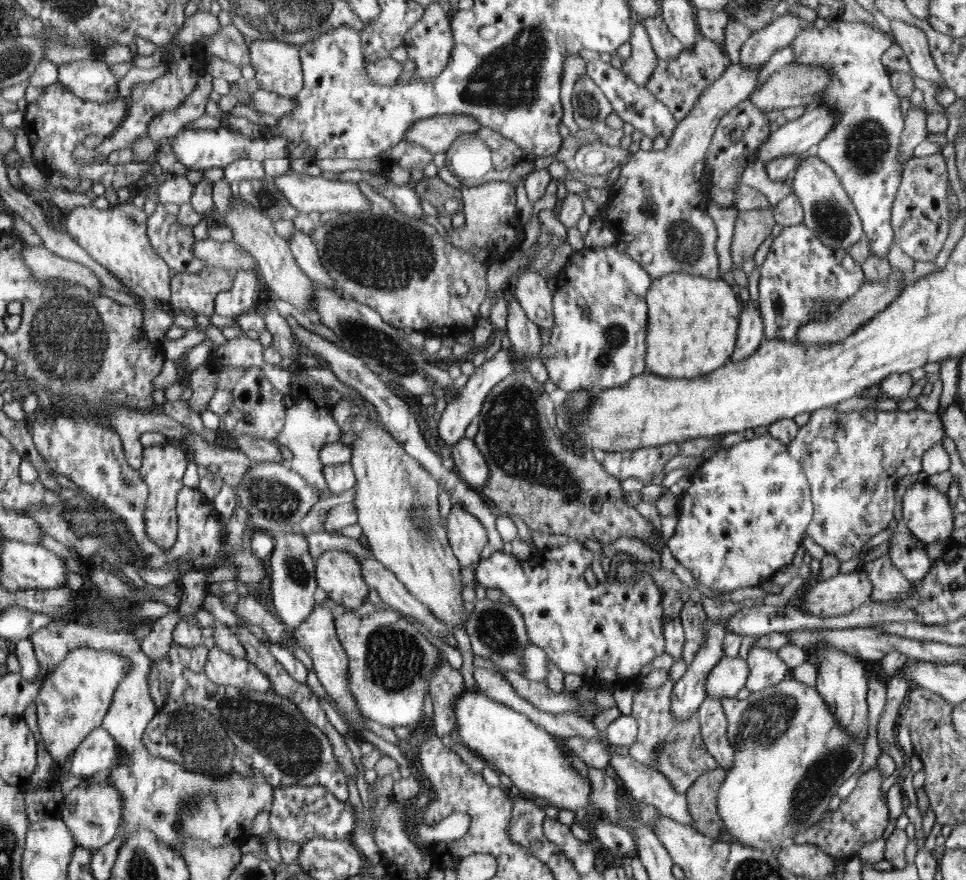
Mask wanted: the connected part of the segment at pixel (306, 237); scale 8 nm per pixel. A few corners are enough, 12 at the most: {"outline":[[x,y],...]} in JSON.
{"outline":[[295,229],[287,242],[312,282],[338,291],[309,234]]}

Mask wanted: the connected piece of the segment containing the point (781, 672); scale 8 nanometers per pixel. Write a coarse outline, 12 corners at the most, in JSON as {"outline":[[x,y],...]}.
{"outline":[[751,646],[750,693],[778,685],[789,669],[776,649]]}

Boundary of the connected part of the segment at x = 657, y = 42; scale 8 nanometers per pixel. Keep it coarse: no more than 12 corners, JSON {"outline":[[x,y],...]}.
{"outline":[[660,14],[637,16],[658,58],[672,61],[686,46]]}

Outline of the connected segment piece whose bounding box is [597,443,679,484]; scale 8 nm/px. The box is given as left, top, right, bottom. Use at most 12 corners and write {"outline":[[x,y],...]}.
{"outline":[[671,443],[604,453],[597,459],[621,483],[648,484],[678,455]]}

